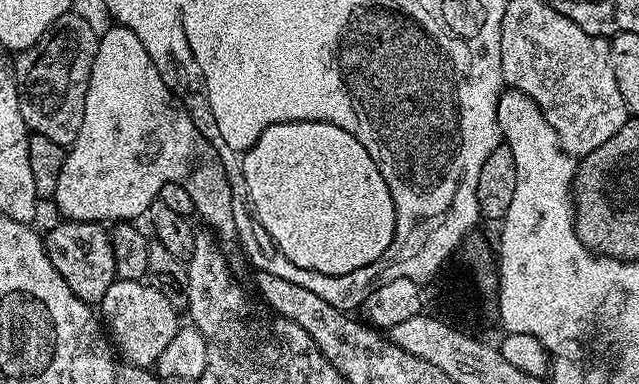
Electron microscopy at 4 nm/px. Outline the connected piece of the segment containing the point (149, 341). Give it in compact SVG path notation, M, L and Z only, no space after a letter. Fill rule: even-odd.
M114 280L104 293L100 315L119 356L127 364L149 368L157 364L161 352L176 335L180 320L177 306L164 296L161 288L146 284L144 281Z

